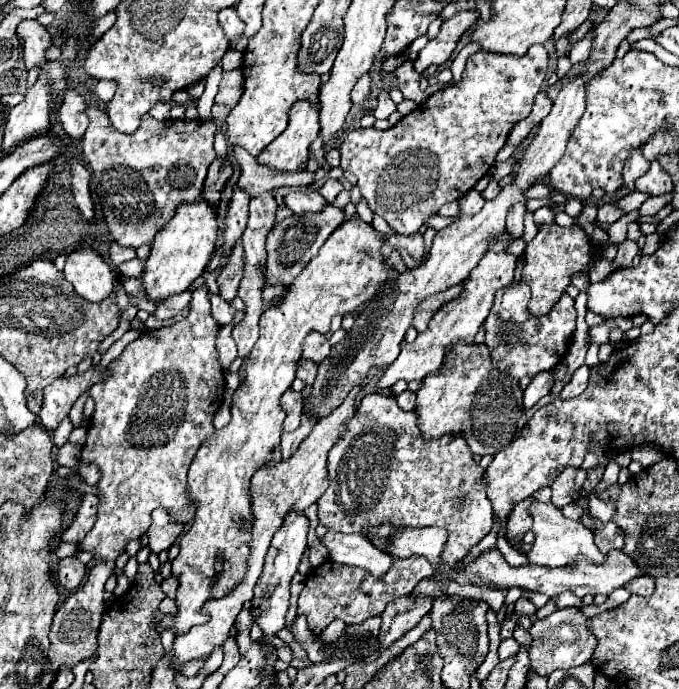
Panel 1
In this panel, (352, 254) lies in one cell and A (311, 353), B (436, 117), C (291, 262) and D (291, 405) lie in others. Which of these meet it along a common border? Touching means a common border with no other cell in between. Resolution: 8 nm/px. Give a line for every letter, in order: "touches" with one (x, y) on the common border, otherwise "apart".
A: touches (306, 337)
B: touches (406, 235)
C: touches (317, 253)
D: touches (282, 407)

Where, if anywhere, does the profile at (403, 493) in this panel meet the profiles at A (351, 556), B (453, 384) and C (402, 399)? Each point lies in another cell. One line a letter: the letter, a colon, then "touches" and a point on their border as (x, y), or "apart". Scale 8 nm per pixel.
A: touches (345, 533)
B: touches (442, 435)
C: touches (401, 407)

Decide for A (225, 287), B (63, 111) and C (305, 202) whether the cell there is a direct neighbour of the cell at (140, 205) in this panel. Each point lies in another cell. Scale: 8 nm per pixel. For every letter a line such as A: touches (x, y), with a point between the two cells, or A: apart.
A: apart
B: touches (88, 122)
C: apart

